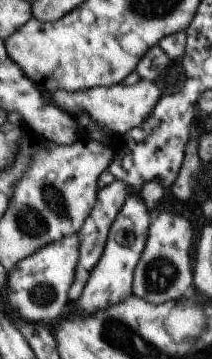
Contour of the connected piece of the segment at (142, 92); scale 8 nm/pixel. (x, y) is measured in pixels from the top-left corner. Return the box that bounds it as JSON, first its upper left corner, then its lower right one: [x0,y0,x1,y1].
[48,80,162,134]

